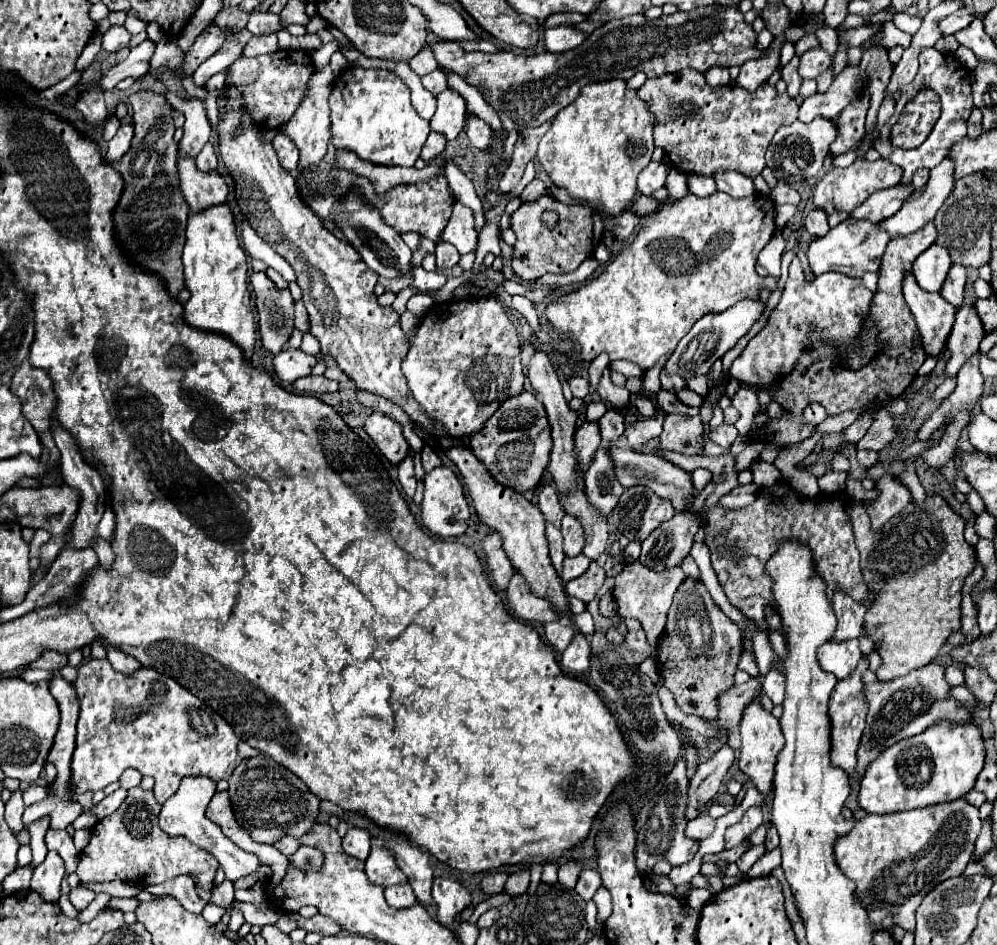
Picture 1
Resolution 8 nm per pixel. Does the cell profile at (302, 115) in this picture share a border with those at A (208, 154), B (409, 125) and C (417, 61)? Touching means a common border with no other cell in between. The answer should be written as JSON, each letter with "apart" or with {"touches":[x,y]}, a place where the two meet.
{"A":"apart","B":{"touches":[329,112]},"C":"apart"}

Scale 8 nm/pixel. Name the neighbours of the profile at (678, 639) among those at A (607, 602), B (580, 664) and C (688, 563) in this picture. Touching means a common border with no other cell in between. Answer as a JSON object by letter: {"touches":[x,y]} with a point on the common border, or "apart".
{"A":"apart","B":"apart","C":{"touches":[693,577]}}

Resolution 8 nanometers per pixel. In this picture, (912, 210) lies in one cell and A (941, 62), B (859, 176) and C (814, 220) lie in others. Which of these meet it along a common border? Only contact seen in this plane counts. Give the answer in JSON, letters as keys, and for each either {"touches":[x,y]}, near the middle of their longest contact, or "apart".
{"A":{"touches":[938,164]},"B":"apart","C":"apart"}

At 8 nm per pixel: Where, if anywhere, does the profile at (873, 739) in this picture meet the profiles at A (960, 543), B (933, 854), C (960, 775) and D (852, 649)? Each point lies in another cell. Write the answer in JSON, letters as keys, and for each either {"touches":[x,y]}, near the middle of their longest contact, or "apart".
{"A":{"touches":[906,673]},"B":"apart","C":{"touches":[911,737]},"D":"apart"}

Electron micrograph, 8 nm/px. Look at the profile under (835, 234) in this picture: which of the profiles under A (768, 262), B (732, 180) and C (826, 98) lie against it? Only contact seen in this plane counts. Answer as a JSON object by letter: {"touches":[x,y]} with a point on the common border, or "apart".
{"A":"apart","B":"apart","C":"apart"}

